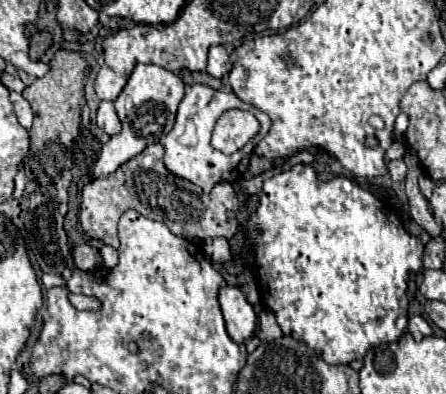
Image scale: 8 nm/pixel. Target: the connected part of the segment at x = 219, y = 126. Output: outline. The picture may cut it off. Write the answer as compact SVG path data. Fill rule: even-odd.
M229 109L217 119L211 145L229 155L245 147L245 143L253 139L257 131L259 131L259 121L253 113L241 109Z

